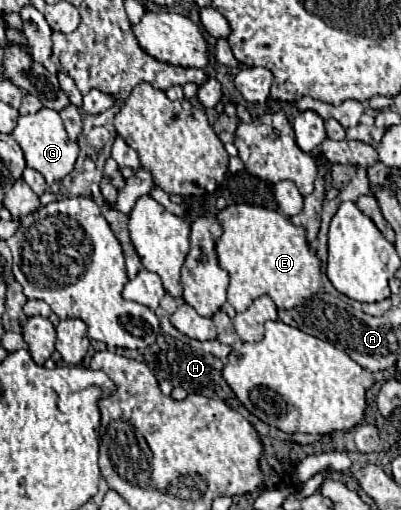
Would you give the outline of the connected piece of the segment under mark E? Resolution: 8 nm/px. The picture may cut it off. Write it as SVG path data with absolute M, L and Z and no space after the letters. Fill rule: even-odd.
M233 204L223 208L217 218L223 222L223 234L217 240L217 258L219 266L229 272L229 292L227 300L237 310L243 312L251 306L251 302L263 294L271 296L277 308L293 308L305 298L317 294L323 286L321 282L321 260L315 252L311 252L305 228L291 224L289 218L283 218L279 212L263 208L263 206L249 206L249 204Z

